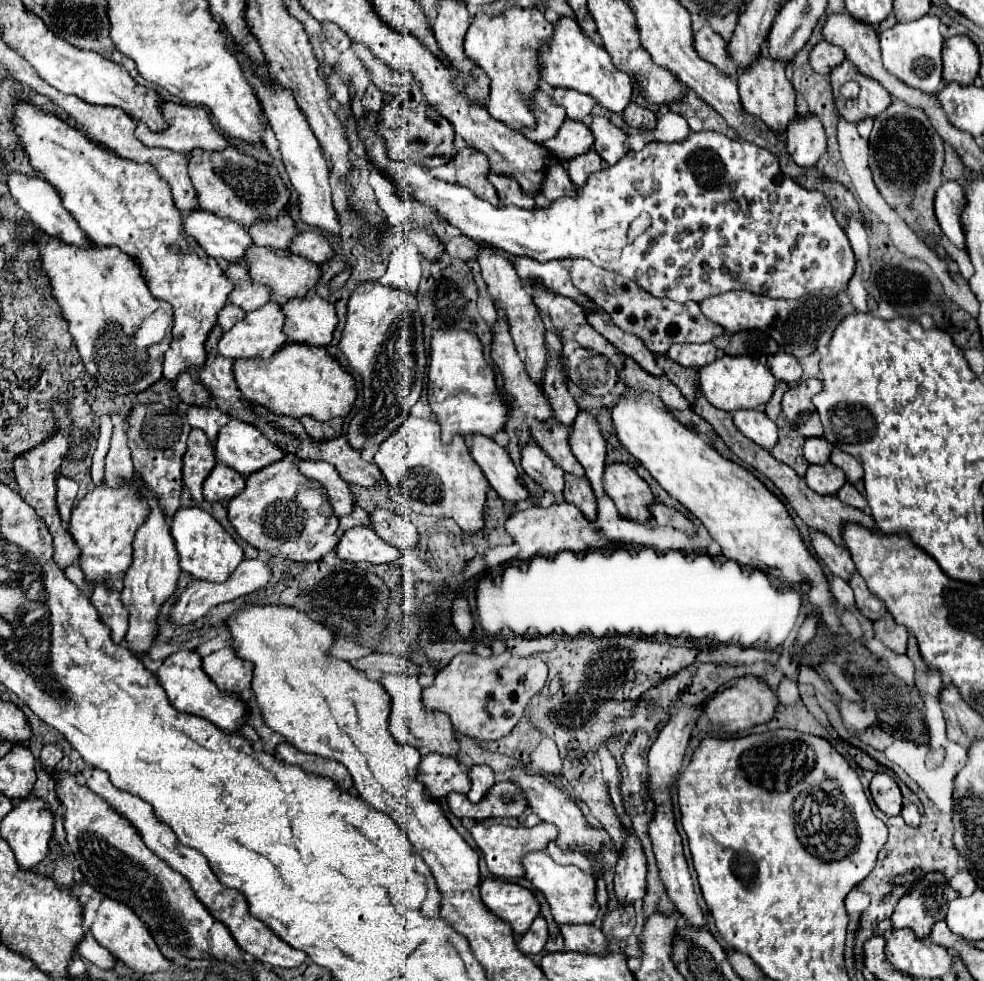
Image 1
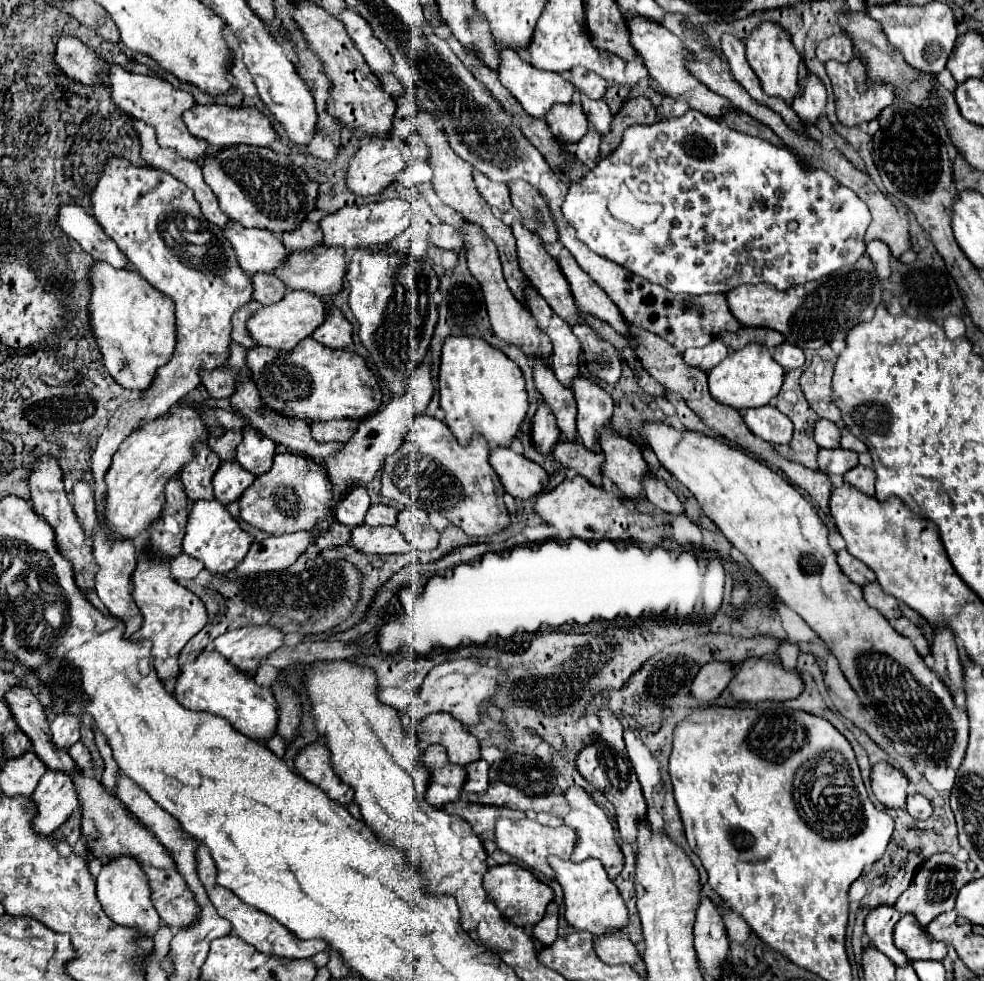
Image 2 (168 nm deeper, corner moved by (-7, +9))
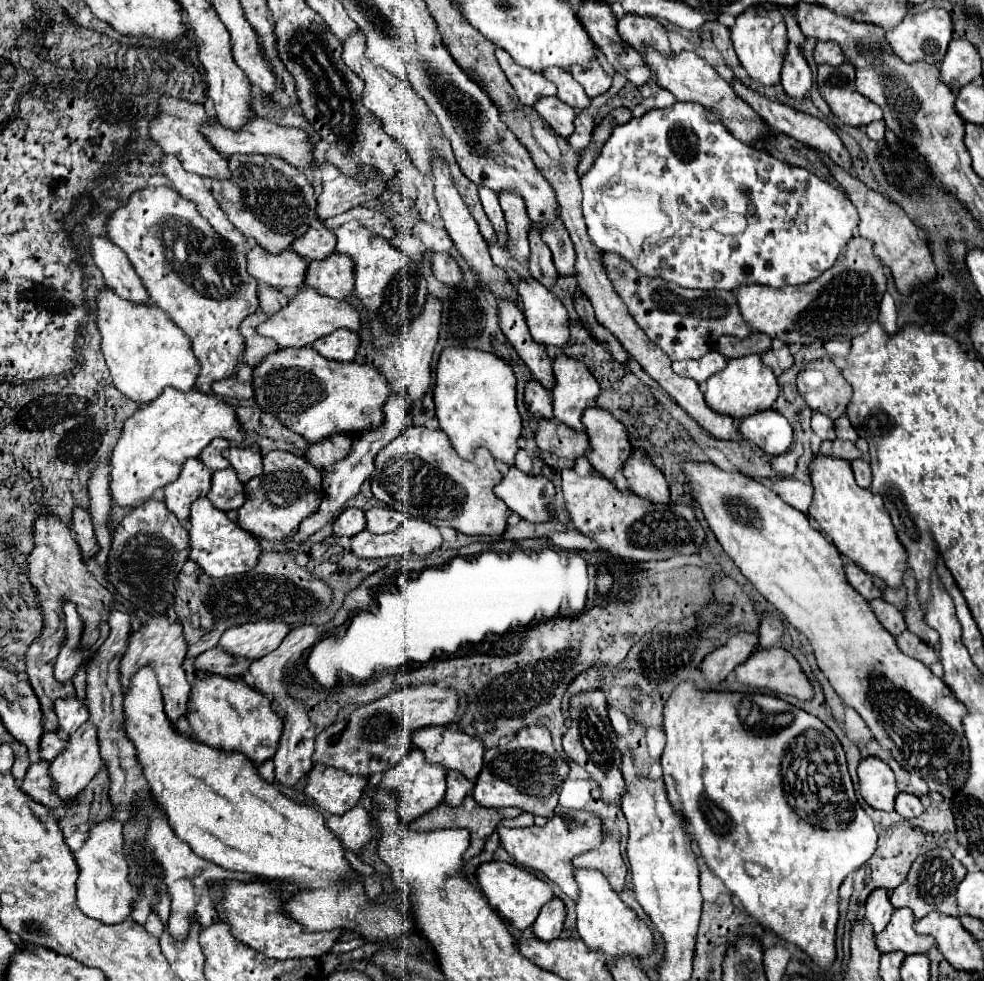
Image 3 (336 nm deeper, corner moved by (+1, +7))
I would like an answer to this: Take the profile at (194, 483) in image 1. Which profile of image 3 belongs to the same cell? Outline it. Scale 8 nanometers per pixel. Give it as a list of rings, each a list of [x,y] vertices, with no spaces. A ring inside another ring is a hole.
[[[186,459],[180,477],[164,487],[166,507],[180,521],[188,521],[190,505],[198,497],[206,497],[206,493],[210,491],[210,481],[212,481],[212,471],[206,465],[202,465],[200,459]]]

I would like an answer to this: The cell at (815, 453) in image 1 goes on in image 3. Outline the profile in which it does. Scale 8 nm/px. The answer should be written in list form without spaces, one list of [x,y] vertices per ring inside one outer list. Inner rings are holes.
[[[816,413],[812,417],[812,429],[814,433],[820,437],[820,439],[830,439],[834,441],[836,439],[836,433],[834,433],[834,421],[822,413]]]

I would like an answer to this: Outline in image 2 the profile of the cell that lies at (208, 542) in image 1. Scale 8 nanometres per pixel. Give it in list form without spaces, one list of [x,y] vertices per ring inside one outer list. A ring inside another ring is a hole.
[[[194,501],[188,523],[186,523],[186,535],[184,535],[184,553],[200,559],[204,567],[214,573],[222,575],[232,571],[248,553],[248,547],[252,543],[252,537],[240,529],[240,525],[230,517],[230,513],[224,509],[222,503],[214,501]]]

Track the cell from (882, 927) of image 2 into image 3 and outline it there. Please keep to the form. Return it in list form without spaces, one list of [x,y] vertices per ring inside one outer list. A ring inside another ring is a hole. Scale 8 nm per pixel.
[[[874,889],[866,899],[866,921],[872,923],[874,933],[880,933],[888,925],[892,913],[894,907],[890,903],[888,889]]]

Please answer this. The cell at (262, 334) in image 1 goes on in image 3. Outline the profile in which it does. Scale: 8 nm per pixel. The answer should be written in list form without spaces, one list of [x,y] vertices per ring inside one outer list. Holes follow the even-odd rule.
[[[304,287],[290,299],[290,303],[282,311],[278,311],[266,323],[262,323],[258,327],[258,333],[274,339],[280,347],[308,347],[316,339],[326,337],[326,335],[334,333],[336,329],[360,331],[362,329],[360,313],[346,301],[322,297],[312,287]]]

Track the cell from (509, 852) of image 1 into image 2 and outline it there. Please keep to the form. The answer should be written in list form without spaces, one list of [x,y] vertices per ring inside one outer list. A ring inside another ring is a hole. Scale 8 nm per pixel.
[[[496,819],[496,827],[494,827],[494,843],[498,845],[500,851],[508,853],[510,857],[514,857],[516,861],[520,861],[524,867],[528,867],[530,871],[542,873],[546,877],[554,877],[552,869],[546,863],[548,855],[558,855],[562,859],[570,859],[572,847],[576,843],[576,833],[574,829],[560,825],[560,827],[546,827],[540,825],[538,821],[530,821],[530,819],[520,819],[520,821],[512,821],[512,819]]]

